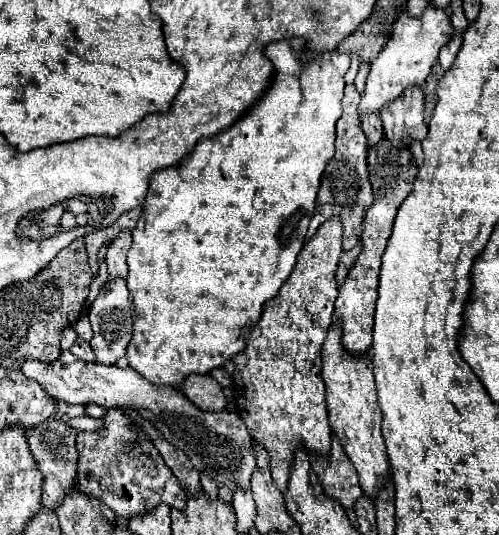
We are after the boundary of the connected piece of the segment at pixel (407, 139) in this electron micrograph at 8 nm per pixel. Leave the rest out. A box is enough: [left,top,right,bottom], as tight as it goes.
[379,89,427,147]

